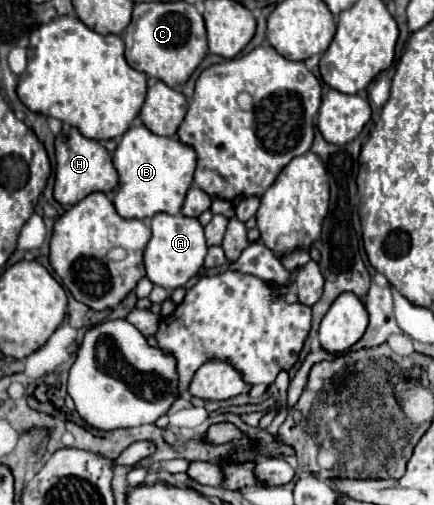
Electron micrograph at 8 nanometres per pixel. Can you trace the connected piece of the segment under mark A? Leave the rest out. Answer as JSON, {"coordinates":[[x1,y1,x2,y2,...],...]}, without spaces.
{"coordinates":[[156,213,152,217,152,237,144,249,146,277,154,285,164,287,166,291,186,285,202,269,206,249,208,249,208,245,204,239,204,227,198,223,196,217,186,217,182,213,178,213,178,215]]}

